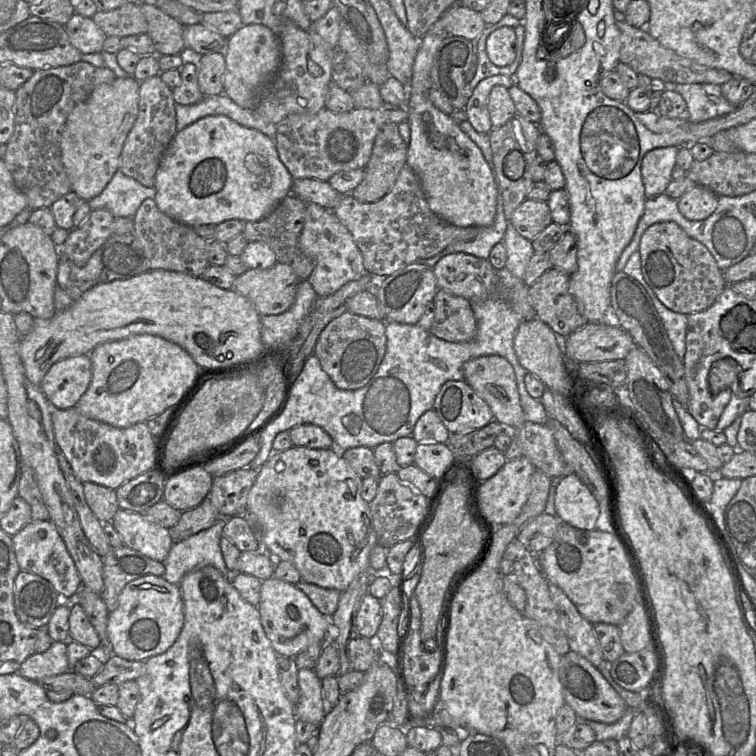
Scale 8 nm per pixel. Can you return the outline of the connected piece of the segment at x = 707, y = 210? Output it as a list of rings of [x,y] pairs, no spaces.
[[[693,186],[677,200],[678,209],[688,220],[704,220],[716,210],[718,197],[709,188]]]

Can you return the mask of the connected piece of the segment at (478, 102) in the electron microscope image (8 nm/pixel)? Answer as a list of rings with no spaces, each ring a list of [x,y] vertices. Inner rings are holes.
[[[494,75],[481,80],[472,92],[464,108],[467,121],[478,133],[489,134],[493,129],[488,111],[488,96],[494,86],[510,88],[514,77]]]

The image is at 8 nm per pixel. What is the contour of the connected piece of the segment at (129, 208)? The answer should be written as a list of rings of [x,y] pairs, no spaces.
[[[119,169],[104,190],[96,197],[88,200],[91,210],[107,209],[116,217],[133,219],[139,206],[145,199],[154,199],[154,187],[146,187]]]

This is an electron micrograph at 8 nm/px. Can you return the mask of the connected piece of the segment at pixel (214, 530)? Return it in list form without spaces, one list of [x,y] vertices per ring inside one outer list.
[[[220,518],[214,525],[206,530],[202,530],[182,541],[173,543],[167,558],[162,562],[165,566],[163,578],[169,583],[179,585],[183,577],[193,570],[205,566],[213,566],[225,577],[231,578],[232,573],[227,568],[220,547],[220,539],[223,536],[223,527],[227,518]]]

